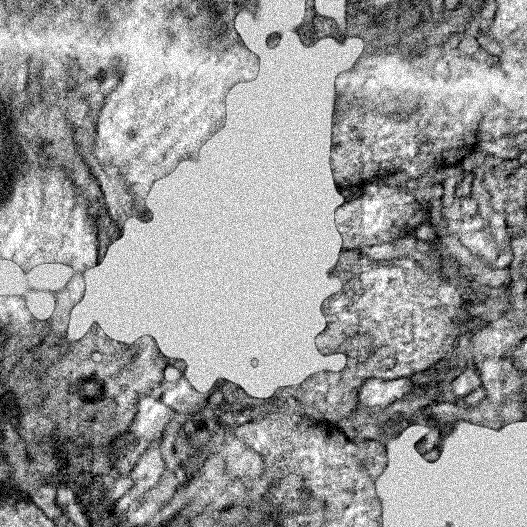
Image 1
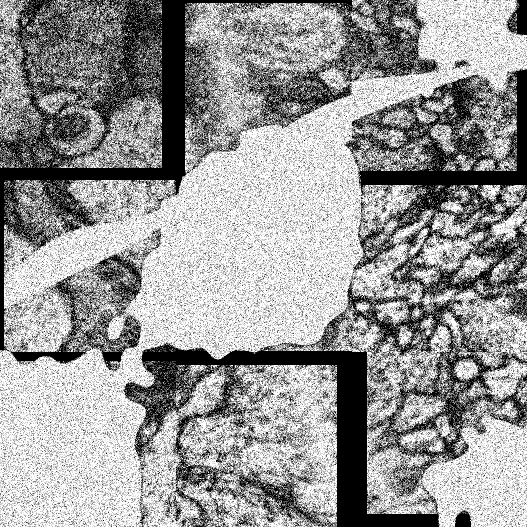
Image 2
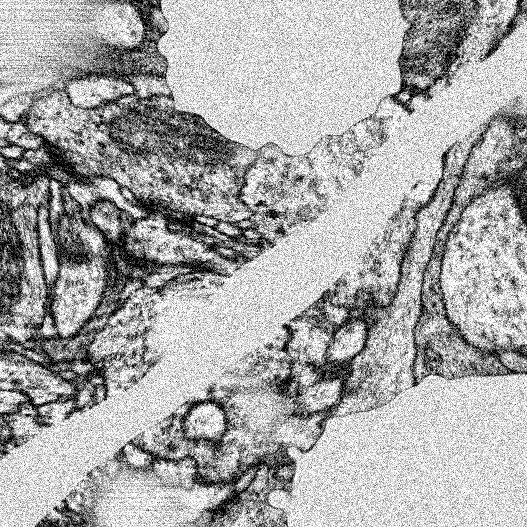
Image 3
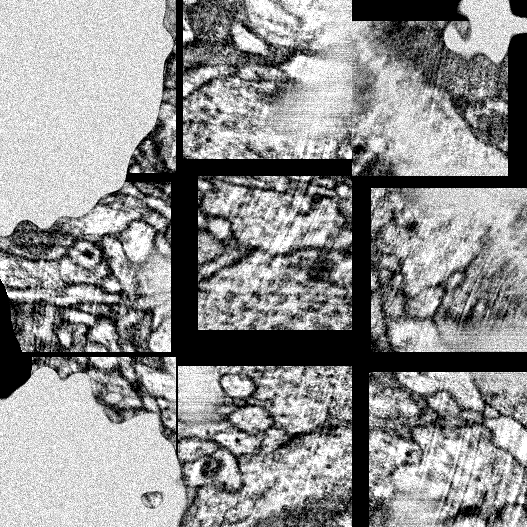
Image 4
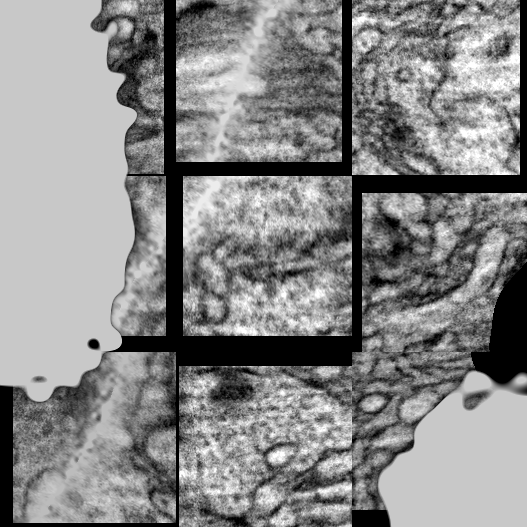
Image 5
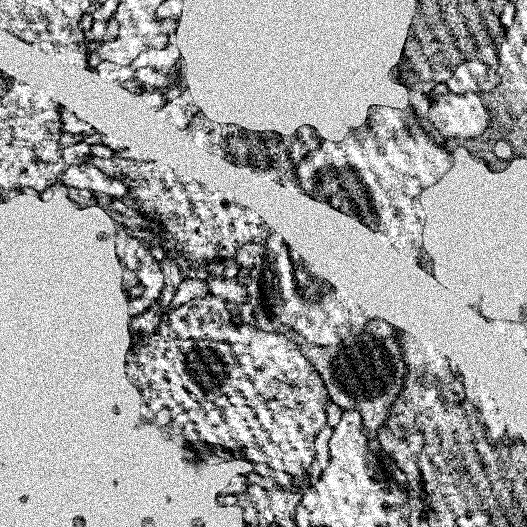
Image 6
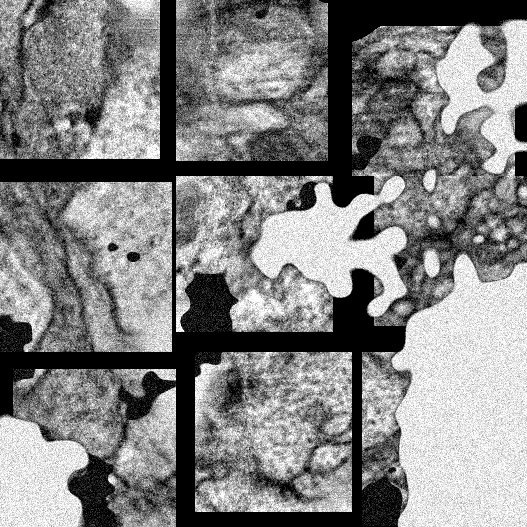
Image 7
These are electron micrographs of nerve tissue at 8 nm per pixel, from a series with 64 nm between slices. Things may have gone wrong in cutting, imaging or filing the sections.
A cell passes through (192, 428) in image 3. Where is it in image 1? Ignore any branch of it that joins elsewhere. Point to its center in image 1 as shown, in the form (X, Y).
(358, 346)

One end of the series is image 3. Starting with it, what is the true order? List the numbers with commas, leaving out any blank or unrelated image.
3, 1, 7, 4, 5, 2, 6

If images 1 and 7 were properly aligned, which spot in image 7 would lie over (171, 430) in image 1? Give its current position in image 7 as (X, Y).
(119, 503)

